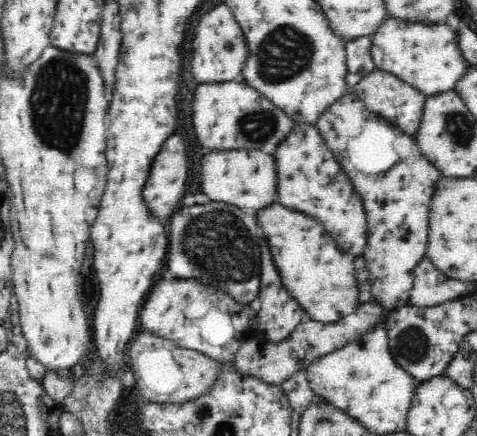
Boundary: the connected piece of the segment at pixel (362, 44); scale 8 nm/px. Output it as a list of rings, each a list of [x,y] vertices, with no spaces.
[[[361,36],[346,41],[347,84],[353,87],[376,68],[371,55],[372,37]]]

